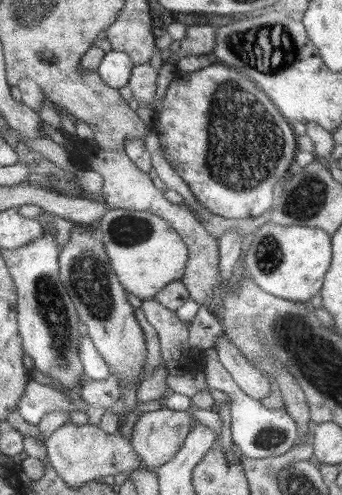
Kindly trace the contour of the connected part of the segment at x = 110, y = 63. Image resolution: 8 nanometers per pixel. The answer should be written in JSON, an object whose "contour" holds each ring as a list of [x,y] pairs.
{"contour":[[[111,50],[105,52],[97,72],[102,81],[112,88],[122,88],[130,81],[133,68],[130,56],[125,52]]]}

